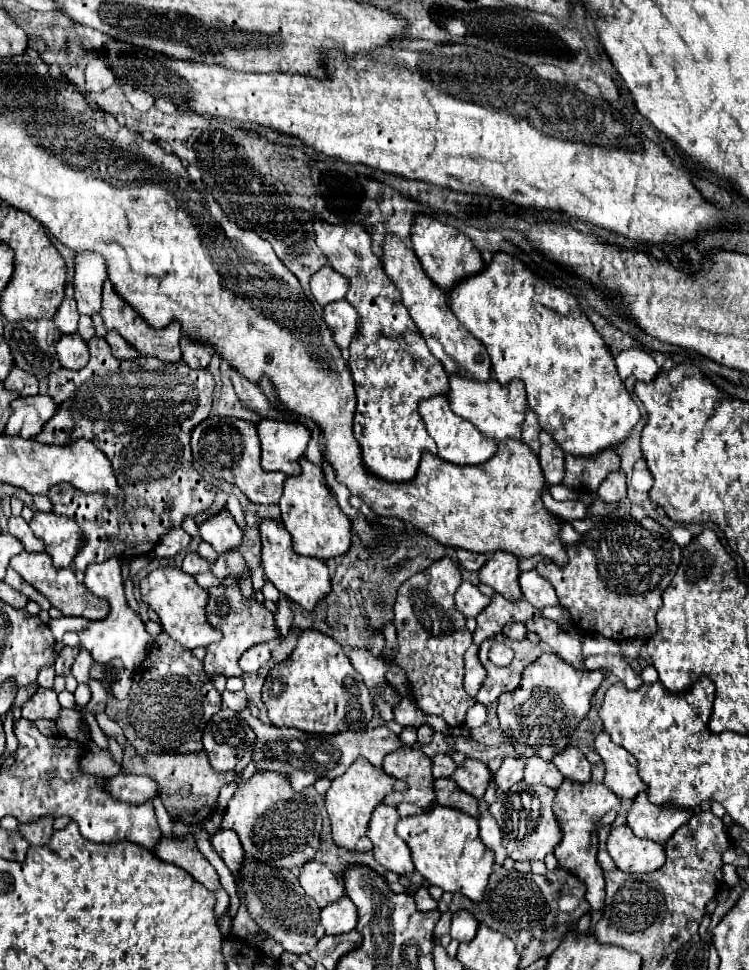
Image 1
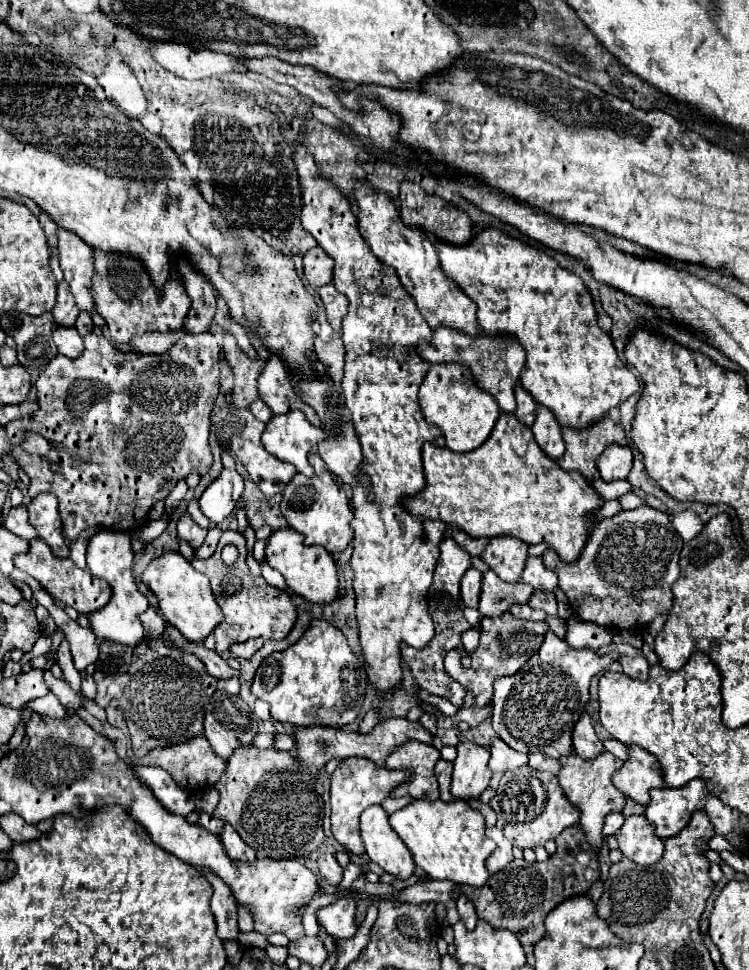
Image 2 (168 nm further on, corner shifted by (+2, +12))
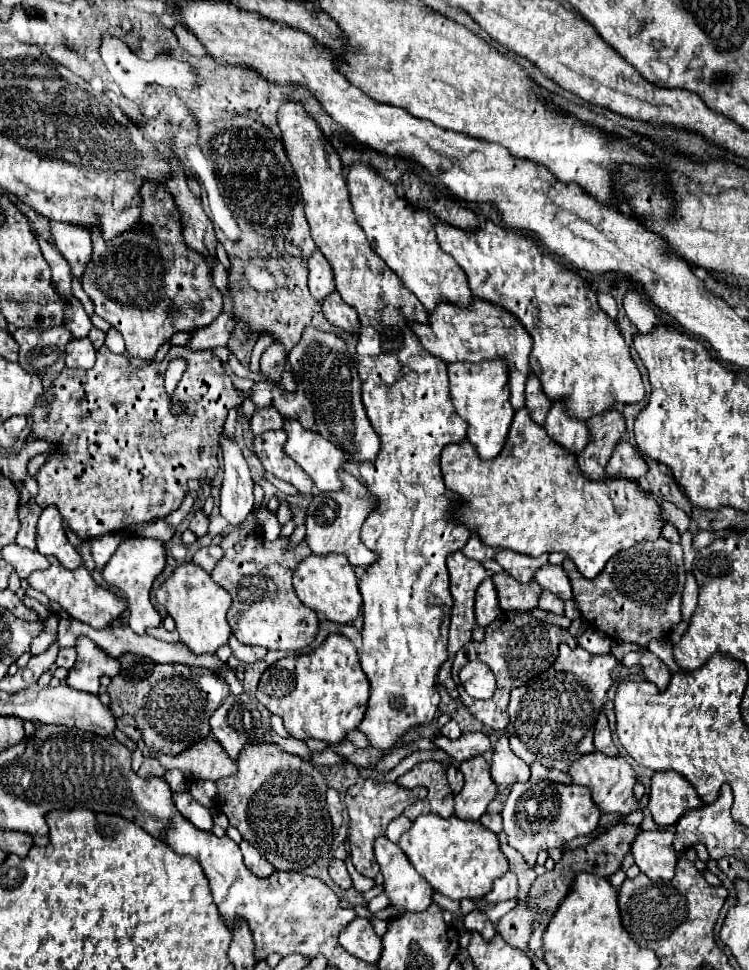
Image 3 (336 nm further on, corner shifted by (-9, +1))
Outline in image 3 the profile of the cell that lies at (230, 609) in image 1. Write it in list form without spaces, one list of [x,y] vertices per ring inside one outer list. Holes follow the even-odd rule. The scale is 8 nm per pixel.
[[[241,524],[233,528],[221,540],[221,548],[225,550],[225,558],[215,566],[211,578],[221,584],[233,598],[233,606],[227,614],[233,636],[241,644],[263,646],[267,650],[287,650],[297,652],[307,648],[319,628],[319,618],[311,608],[299,604],[295,596],[291,576],[295,566],[311,554],[305,542],[301,542],[293,552],[285,552],[289,540],[277,538],[267,542],[261,536],[259,526]],[[235,544],[241,544],[241,552],[235,552]]]

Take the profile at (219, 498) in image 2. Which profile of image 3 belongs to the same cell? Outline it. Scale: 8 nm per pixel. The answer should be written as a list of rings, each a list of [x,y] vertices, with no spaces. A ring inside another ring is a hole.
[[[225,434],[221,436],[221,448],[223,448],[223,486],[221,486],[221,500],[219,500],[219,512],[221,516],[231,524],[239,526],[247,518],[247,514],[253,510],[253,478],[249,472],[249,466],[237,446],[237,442],[229,440]]]

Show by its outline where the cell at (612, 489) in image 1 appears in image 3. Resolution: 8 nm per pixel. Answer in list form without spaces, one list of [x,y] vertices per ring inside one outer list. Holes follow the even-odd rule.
[[[621,440],[615,446],[613,456],[607,462],[605,470],[607,470],[607,476],[611,476],[611,478],[627,478],[627,480],[639,482],[647,474],[647,464],[637,448],[633,448],[629,442]]]

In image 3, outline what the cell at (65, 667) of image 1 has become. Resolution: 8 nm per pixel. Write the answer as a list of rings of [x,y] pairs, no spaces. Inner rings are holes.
[[[63,648],[63,650],[59,650],[59,656],[57,656],[55,664],[61,666],[61,668],[71,670],[73,664],[75,664],[75,648]]]

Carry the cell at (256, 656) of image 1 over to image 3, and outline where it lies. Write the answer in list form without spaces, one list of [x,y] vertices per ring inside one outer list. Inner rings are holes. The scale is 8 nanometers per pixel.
[[[233,636],[229,638],[229,646],[233,650],[233,656],[243,662],[243,664],[251,664],[251,662],[257,662],[257,660],[263,660],[267,650],[265,648],[259,648],[259,646],[247,646],[247,644],[241,644],[239,640],[235,640]]]

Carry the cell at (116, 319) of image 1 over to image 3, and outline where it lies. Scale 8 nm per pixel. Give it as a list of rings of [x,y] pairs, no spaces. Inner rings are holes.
[[[143,184],[141,196],[141,220],[151,230],[133,230],[111,242],[105,242],[99,232],[91,230],[93,258],[81,284],[95,304],[95,314],[125,338],[127,354],[151,360],[173,334],[211,324],[221,314],[223,298],[213,286],[205,258],[185,246],[179,210],[165,186]]]

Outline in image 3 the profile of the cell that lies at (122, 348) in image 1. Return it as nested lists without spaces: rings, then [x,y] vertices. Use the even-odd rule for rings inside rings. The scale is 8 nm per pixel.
[[[219,314],[209,326],[203,326],[203,328],[191,332],[187,348],[205,350],[205,348],[227,346],[227,340],[229,340],[233,326],[235,326],[235,322],[227,314]]]

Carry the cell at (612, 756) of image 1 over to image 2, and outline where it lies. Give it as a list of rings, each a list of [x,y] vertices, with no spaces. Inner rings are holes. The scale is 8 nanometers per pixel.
[[[636,745],[628,747],[628,755],[630,759],[620,767],[620,771],[616,771],[614,783],[636,803],[648,805],[650,791],[664,787],[660,763],[652,753],[648,753],[646,749],[638,749]]]

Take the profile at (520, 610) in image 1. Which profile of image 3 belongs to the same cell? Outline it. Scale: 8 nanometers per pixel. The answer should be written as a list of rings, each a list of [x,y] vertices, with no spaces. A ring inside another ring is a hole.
[[[507,572],[493,574],[493,584],[499,596],[501,610],[507,612],[529,612],[537,608],[537,600],[541,596],[541,588],[535,582],[521,584],[513,580]]]

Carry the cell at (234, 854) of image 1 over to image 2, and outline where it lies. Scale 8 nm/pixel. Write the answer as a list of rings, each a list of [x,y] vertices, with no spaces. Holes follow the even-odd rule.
[[[224,825],[224,829],[222,829],[222,833],[220,833],[220,839],[222,839],[222,843],[224,843],[224,847],[226,847],[226,851],[228,851],[228,855],[232,857],[232,859],[236,859],[236,861],[244,861],[244,863],[252,863],[254,859],[256,859],[256,851],[252,849],[252,847],[248,847],[242,839],[240,839],[240,835],[234,831],[234,827],[232,825]]]

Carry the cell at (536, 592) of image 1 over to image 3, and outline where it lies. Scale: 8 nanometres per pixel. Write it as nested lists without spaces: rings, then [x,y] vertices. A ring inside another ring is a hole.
[[[545,564],[543,568],[537,570],[535,582],[537,582],[543,590],[549,590],[549,592],[553,592],[555,596],[559,596],[561,600],[571,600],[571,596],[573,596],[573,594],[571,594],[569,578],[567,578],[567,574],[563,572],[561,566]]]

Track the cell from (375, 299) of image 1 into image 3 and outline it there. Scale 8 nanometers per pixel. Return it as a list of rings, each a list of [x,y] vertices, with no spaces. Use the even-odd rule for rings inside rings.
[[[283,104],[279,110],[279,128],[283,132],[283,144],[287,158],[293,164],[295,176],[301,184],[305,216],[311,228],[311,236],[327,262],[333,266],[337,292],[341,298],[359,312],[361,330],[357,342],[357,372],[363,384],[363,406],[381,440],[379,454],[373,464],[360,466],[360,476],[369,494],[375,498],[375,508],[363,522],[360,537],[363,544],[379,558],[365,570],[359,580],[359,592],[363,596],[363,652],[359,656],[361,668],[371,682],[369,708],[365,712],[359,730],[365,732],[371,746],[387,750],[393,742],[415,724],[427,724],[437,710],[439,694],[435,690],[435,678],[439,664],[447,660],[447,630],[449,612],[453,606],[449,594],[449,572],[445,558],[455,550],[461,550],[469,540],[469,530],[463,524],[449,520],[447,490],[439,470],[439,454],[443,446],[465,440],[467,424],[455,414],[449,398],[447,364],[437,360],[429,352],[423,352],[419,338],[411,332],[411,322],[429,320],[427,310],[409,292],[403,282],[383,264],[383,260],[367,244],[363,228],[359,228],[355,214],[351,212],[351,198],[343,180],[343,164],[337,150],[329,144],[321,128],[299,104]]]

